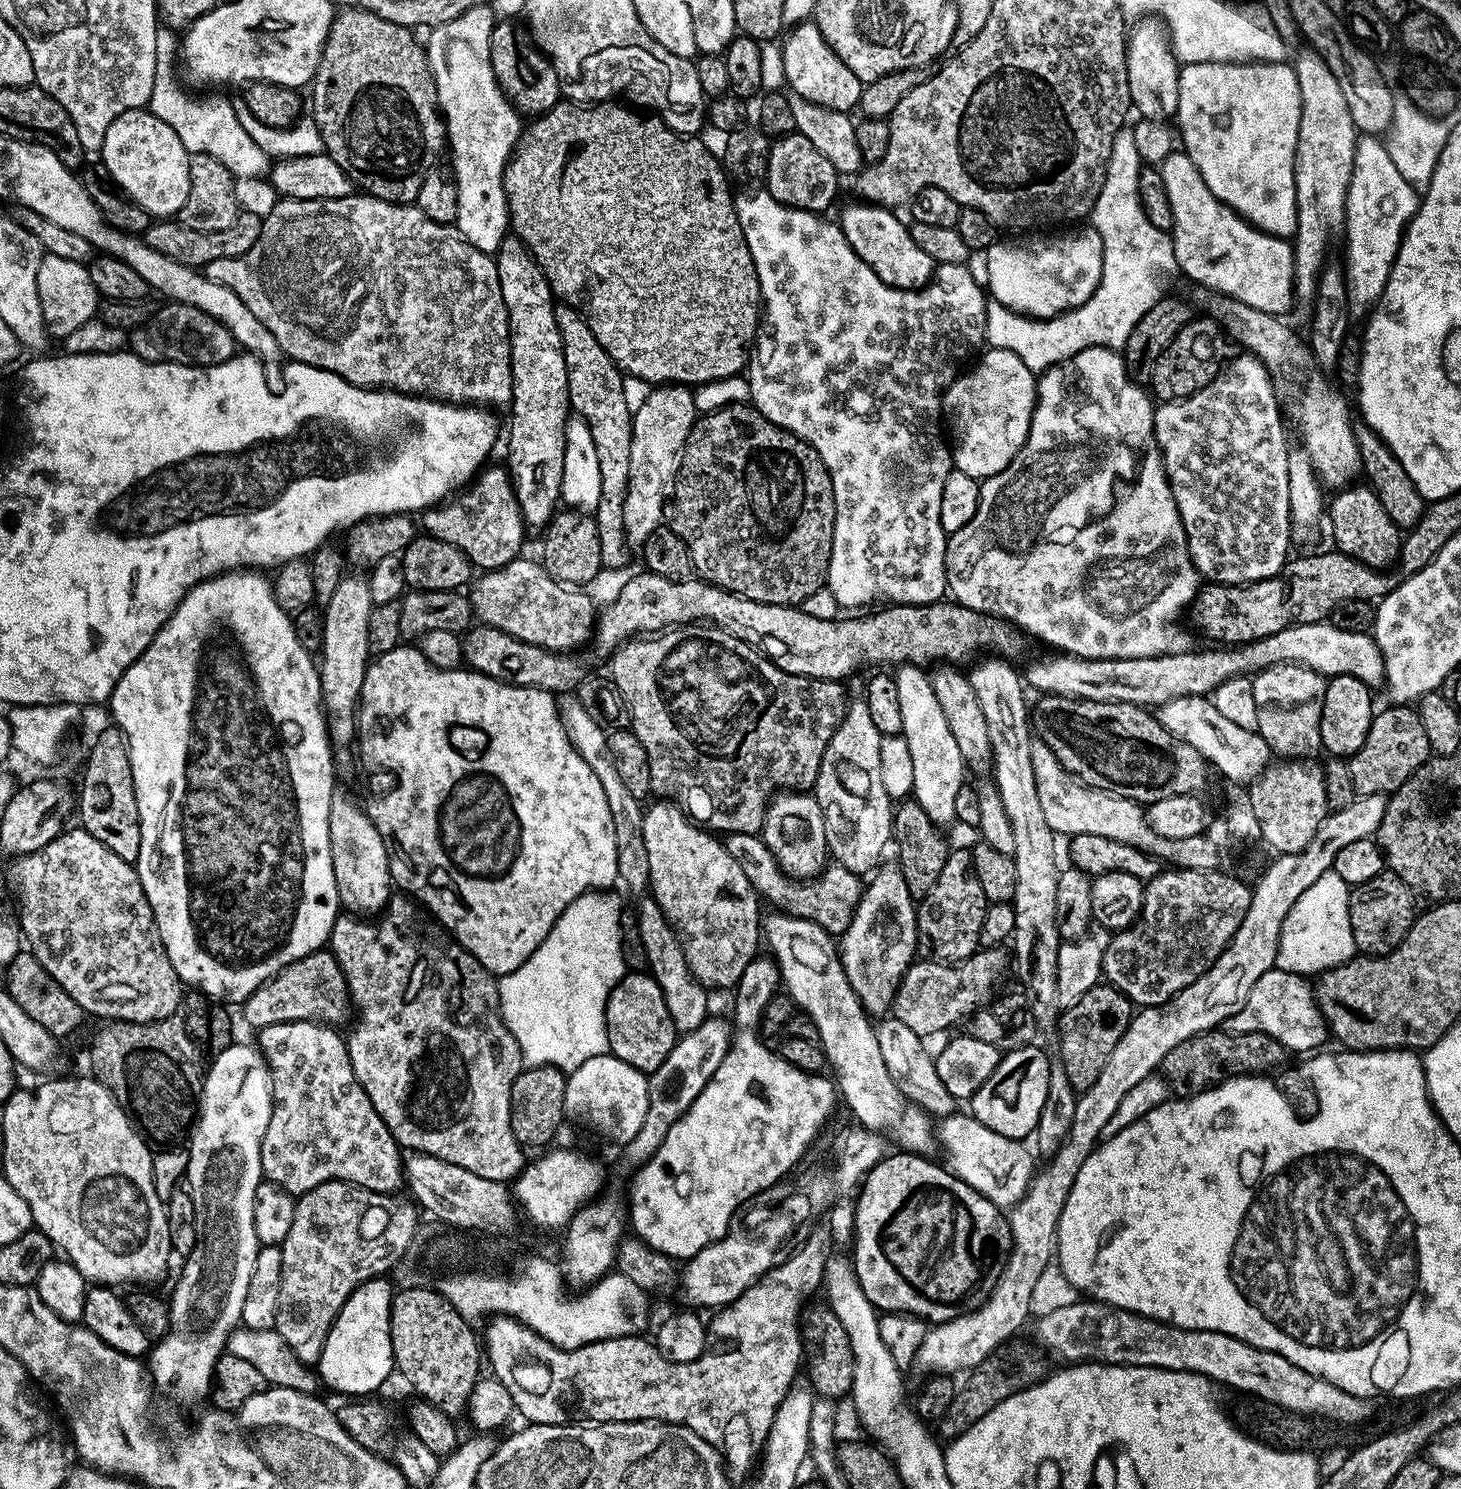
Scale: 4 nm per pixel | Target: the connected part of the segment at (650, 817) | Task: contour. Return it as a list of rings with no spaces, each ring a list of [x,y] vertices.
[[[671,802],[648,804],[644,810],[642,834],[646,838],[646,855],[650,858],[651,899],[662,910],[672,927],[683,937],[684,957],[694,978],[705,989],[728,988],[740,983],[742,970],[753,963],[756,947],[762,944],[762,901],[752,889],[752,883],[742,874],[742,866],[730,858],[723,843],[711,831],[688,819],[687,815]]]

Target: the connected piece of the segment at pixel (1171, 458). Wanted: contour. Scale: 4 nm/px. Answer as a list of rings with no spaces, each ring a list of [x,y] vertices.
[[[1241,351],[1231,357],[1226,371],[1211,380],[1205,388],[1198,390],[1193,396],[1187,396],[1185,400],[1165,400],[1157,403],[1152,413],[1154,418],[1152,429],[1156,435],[1156,445],[1160,447],[1160,457],[1164,459],[1164,474],[1168,486],[1174,494],[1178,514],[1184,523],[1190,558],[1194,562],[1197,572],[1208,582],[1252,584],[1255,580],[1265,580],[1271,576],[1277,576],[1284,569],[1290,556],[1288,536],[1290,540],[1294,532],[1290,514],[1290,470],[1288,469],[1290,443],[1288,444],[1284,434],[1284,422],[1280,418],[1280,404],[1276,401],[1276,388],[1272,385],[1272,376],[1273,373],[1258,357],[1252,355],[1251,352]]]

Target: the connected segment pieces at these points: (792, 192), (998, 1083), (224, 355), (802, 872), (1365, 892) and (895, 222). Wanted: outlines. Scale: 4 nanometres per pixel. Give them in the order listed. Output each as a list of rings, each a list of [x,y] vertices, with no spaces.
[[[791,132],[771,141],[766,190],[778,203],[785,204],[787,208],[803,208],[805,212],[823,213],[823,208],[830,207],[836,196],[836,179],[836,167],[818,154],[818,150],[814,150],[814,142],[800,132]]]
[[[1029,1046],[1005,1051],[1000,1057],[1000,1065],[994,1070],[994,1074],[990,1074],[990,1078],[986,1078],[986,1082],[982,1082],[980,1089],[972,1095],[971,1115],[975,1116],[978,1122],[982,1122],[982,1126],[990,1126],[990,1130],[998,1134],[1011,1140],[1023,1141],[1024,1136],[1031,1137],[1038,1126],[1038,1114],[1042,1114],[1042,1102],[1046,1102],[1049,1078],[1048,1055],[1043,1047]]]
[[[175,302],[163,306],[157,307],[156,313],[142,322],[142,326],[132,329],[130,348],[135,355],[150,364],[194,364],[198,368],[209,368],[237,355],[238,345],[230,330],[226,330],[222,322],[210,318],[210,314]]]
[[[789,791],[780,794],[769,803],[764,813],[762,839],[780,864],[780,869],[793,880],[812,880],[824,871],[830,860],[826,842],[824,815],[815,795],[807,791]]]
[[[1389,870],[1370,878],[1370,882],[1355,885],[1348,893],[1348,909],[1350,930],[1354,934],[1357,953],[1385,956],[1386,953],[1394,951],[1418,915],[1418,908],[1412,902],[1414,903],[1413,892],[1398,874]]]
[[[855,202],[848,204],[840,212],[838,223],[844,232],[846,242],[892,288],[922,288],[934,276],[934,261],[911,237],[909,225],[903,224],[891,208],[882,208],[879,204]]]

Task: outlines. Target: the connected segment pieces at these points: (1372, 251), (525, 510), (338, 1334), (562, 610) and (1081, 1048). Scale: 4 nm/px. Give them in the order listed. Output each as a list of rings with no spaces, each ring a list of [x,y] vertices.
[[[1371,133],[1359,135],[1344,211],[1346,236],[1348,232],[1346,279],[1349,313],[1367,313],[1384,293],[1405,227],[1417,207],[1417,189],[1411,188],[1406,178],[1398,174],[1398,166],[1394,166],[1394,158],[1390,158],[1385,141]]]
[[[515,235],[504,237],[494,259],[498,270],[498,282],[502,286],[502,302],[508,307],[508,352],[512,356],[512,421],[508,424],[508,461],[506,467],[516,491],[525,529],[544,530],[558,512],[561,503],[562,462],[564,461],[564,427],[570,419],[568,402],[568,371],[562,350],[562,334],[556,321],[557,305],[552,287],[540,269],[536,259]]]
[[[376,1277],[367,1280],[342,1306],[338,1318],[332,1323],[330,1334],[323,1344],[322,1354],[316,1370],[324,1386],[328,1386],[342,1394],[350,1394],[352,1398],[373,1395],[395,1369],[393,1358],[392,1331],[392,1288],[389,1277]]]
[[[517,558],[506,566],[485,571],[481,575],[484,577],[471,585],[475,619],[510,634],[515,640],[530,642],[552,652],[571,653],[579,644],[587,640],[589,643],[594,636],[594,611],[587,591],[558,583],[540,562],[524,559]]]
[[[1099,982],[1092,989],[1086,990],[1082,998],[1074,1004],[1067,1005],[1058,1017],[1059,1052],[1062,1056],[1063,1070],[1066,1078],[1070,1081],[1070,1086],[1077,1094],[1090,1090],[1094,1082],[1098,1082],[1098,1074],[1102,1074],[1102,1066],[1106,1066],[1106,1058],[1114,1054],[1114,1046],[1126,1034],[1128,1024],[1134,1015],[1134,1005],[1127,996],[1120,993],[1120,989],[1112,987],[1107,982]]]

